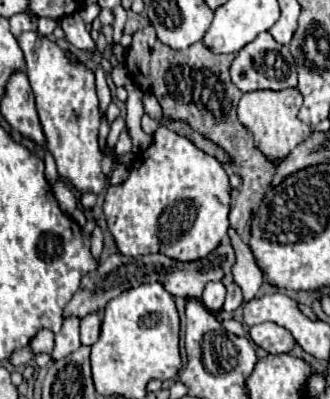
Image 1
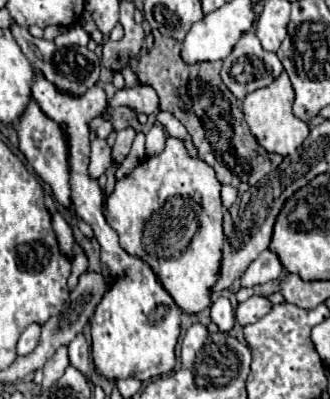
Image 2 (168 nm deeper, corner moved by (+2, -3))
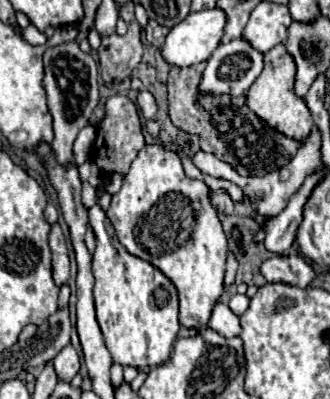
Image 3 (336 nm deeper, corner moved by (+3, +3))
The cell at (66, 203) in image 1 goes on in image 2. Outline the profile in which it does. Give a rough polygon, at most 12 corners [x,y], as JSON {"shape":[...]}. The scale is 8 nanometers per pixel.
{"shape":[[59,211],[53,213],[53,229],[61,251],[73,257],[73,229]]}

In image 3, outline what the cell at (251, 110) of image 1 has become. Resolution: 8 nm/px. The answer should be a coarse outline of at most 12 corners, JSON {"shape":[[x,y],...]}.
{"shape":[[280,43],[248,89],[248,107],[302,141],[314,121],[294,93],[296,63]]}

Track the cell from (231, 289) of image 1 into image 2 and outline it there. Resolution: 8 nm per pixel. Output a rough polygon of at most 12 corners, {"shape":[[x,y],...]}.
{"shape":[[267,249],[247,267],[241,287],[273,281],[281,273],[277,255]]}

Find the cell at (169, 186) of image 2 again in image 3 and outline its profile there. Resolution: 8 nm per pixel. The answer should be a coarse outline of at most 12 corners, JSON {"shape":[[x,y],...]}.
{"shape":[[162,145],[132,161],[106,217],[206,327],[228,239],[208,185]]}

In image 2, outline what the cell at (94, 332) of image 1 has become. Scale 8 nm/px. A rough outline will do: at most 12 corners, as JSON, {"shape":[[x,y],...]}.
{"shape":[[83,333],[69,343],[69,363],[89,377],[89,345]]}

